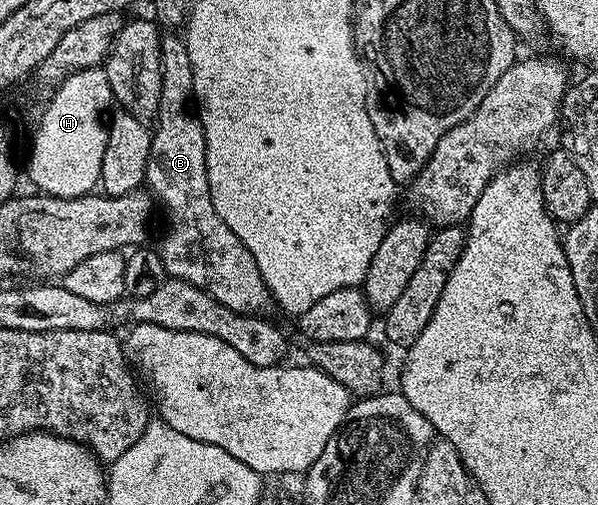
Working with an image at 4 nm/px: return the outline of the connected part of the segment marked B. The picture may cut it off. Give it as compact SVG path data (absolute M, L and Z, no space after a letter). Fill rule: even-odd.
M175 31L168 32L161 43L161 103L159 115L153 122L145 185L152 198L162 208L163 205L167 208L167 234L164 235L163 242L157 245L157 251L161 255L161 263L165 263L168 278L204 289L210 297L217 299L217 303L238 313L267 315L270 314L270 309L276 308L275 298L271 296L265 279L261 279L261 271L257 271L253 255L245 247L245 243L241 243L237 235L233 235L233 231L225 227L221 215L217 215L211 202L205 135L199 122L193 91L193 63L189 63L186 40Z

